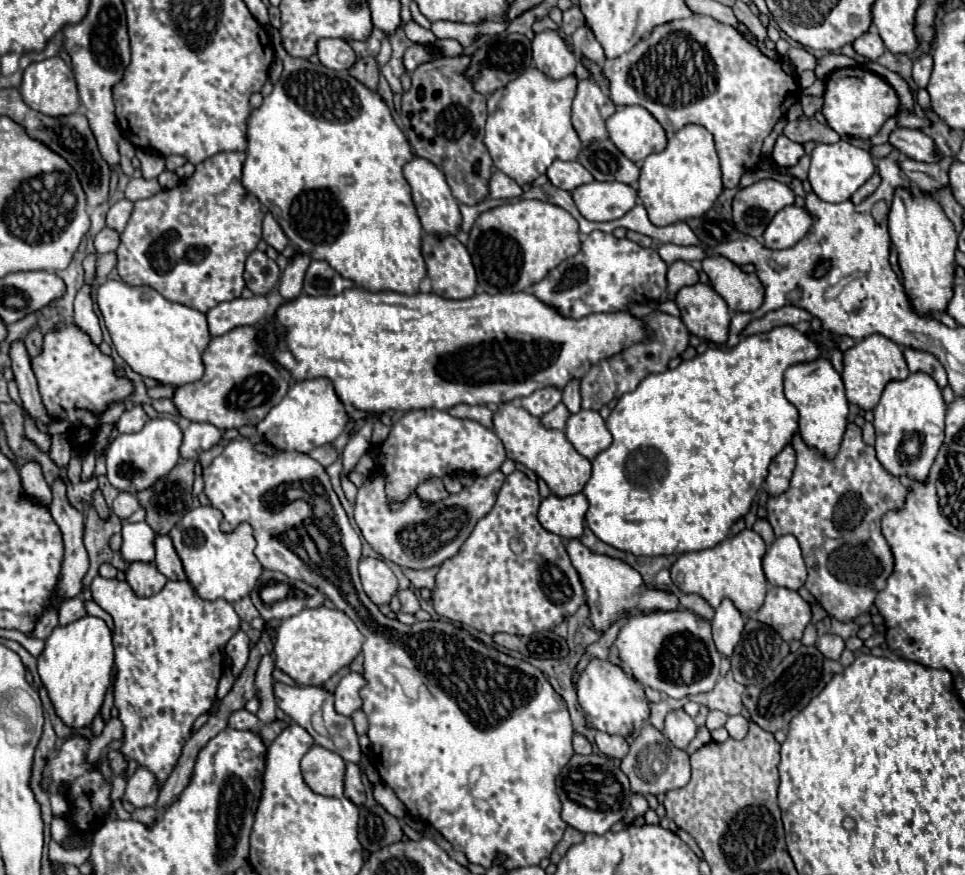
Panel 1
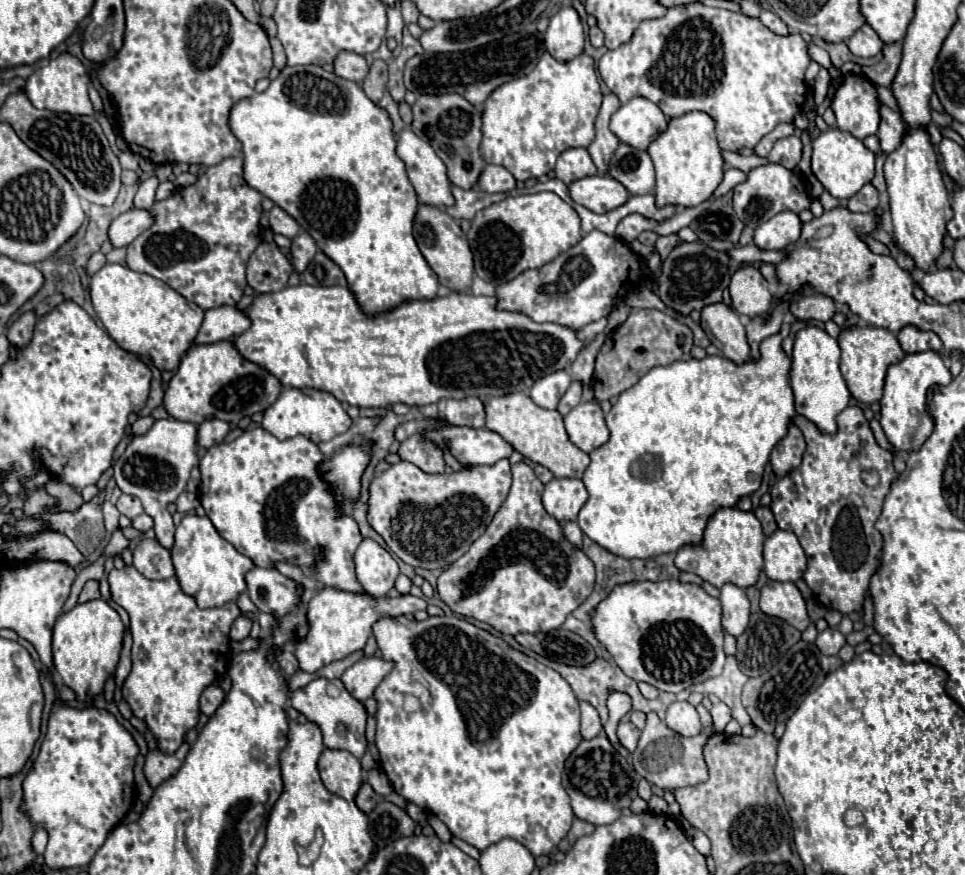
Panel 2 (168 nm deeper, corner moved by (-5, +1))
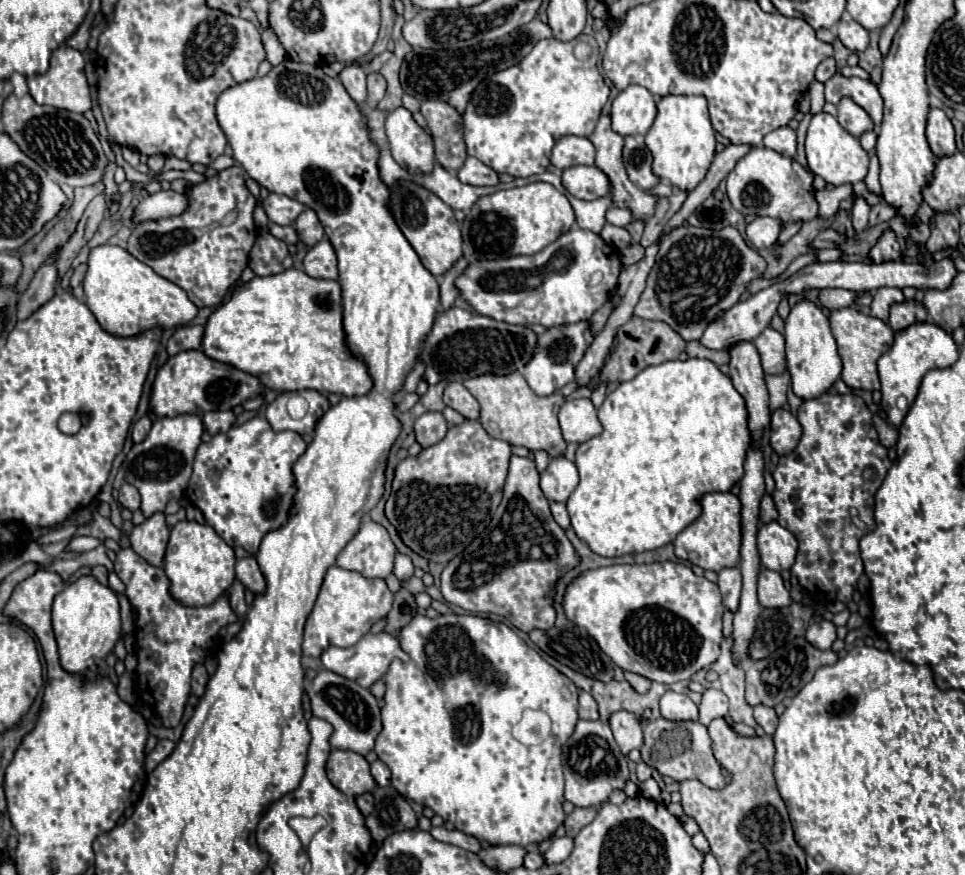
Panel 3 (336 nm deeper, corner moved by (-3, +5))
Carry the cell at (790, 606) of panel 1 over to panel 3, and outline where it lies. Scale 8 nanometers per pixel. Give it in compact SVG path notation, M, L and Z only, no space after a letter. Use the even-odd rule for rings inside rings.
M762 569L758 577L758 601L762 607L788 607L792 603L790 593L784 587L780 573Z

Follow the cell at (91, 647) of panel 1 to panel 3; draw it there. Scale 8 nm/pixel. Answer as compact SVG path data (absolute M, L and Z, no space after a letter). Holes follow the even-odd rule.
M82 575L54 597L52 625L62 667L70 673L84 673L98 659L104 659L114 649L120 637L118 597L110 587L98 583L92 575Z

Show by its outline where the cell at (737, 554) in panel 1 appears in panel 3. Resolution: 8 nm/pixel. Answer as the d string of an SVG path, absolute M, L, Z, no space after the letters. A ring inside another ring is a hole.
M726 491L726 493L706 493L700 499L702 513L700 517L688 525L676 539L674 539L674 551L676 557L698 565L702 569L720 571L724 567L734 567L740 561L740 541L742 541L742 527L740 527L740 499Z

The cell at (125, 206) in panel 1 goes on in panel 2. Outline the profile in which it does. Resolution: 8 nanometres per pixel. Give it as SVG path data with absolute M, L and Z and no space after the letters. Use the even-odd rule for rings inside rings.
M148 177L146 181L142 181L134 197L134 209L148 209L154 203L156 187L158 187L158 177Z

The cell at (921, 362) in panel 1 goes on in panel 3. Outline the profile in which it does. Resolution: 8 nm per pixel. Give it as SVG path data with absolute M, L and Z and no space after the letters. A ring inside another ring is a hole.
M906 299L902 303L892 303L890 305L890 321L888 321L888 325L894 331L900 331L902 327L908 327L910 323L926 321L926 319L928 319L928 311L916 299Z

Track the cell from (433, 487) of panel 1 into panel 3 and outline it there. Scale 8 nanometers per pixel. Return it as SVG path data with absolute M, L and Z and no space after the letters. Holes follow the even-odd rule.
M428 411L428 413L424 413L422 417L416 419L414 431L416 431L416 441L422 447L430 447L430 445L444 439L444 435L448 431L448 425L446 425L446 419L444 419L442 413Z

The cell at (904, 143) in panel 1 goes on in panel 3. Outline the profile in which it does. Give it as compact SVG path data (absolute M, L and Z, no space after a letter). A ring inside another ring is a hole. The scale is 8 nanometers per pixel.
M834 73L824 83L824 93L826 101L834 105L838 105L838 101L844 97L852 99L872 117L876 127L882 123L882 97L874 83L864 81L860 77L844 77L840 73Z

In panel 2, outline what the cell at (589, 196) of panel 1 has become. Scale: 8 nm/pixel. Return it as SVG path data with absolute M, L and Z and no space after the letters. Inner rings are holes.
M600 175L578 179L568 189L570 197L576 203L584 205L594 213L608 213L616 207L622 207L630 197L630 193L622 183L618 183L612 177L600 177Z

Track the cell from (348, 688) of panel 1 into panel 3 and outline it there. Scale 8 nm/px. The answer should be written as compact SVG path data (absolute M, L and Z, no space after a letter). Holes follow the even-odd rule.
M380 631L380 633L366 633L356 645L346 647L346 649L340 649L340 647L330 645L330 647L326 647L322 651L320 661L322 661L324 669L334 671L334 673L338 673L338 675L342 675L346 679L352 679L352 681L356 681L362 687L372 687L372 683L376 683L388 671L388 665L396 657L402 659L402 661L408 659L406 651L398 643L398 637L394 633Z

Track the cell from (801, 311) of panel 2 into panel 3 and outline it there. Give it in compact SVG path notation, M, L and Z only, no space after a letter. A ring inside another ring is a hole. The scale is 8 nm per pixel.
M822 289L820 291L820 303L828 309L852 307L856 297L858 297L858 293L848 291L848 289Z

